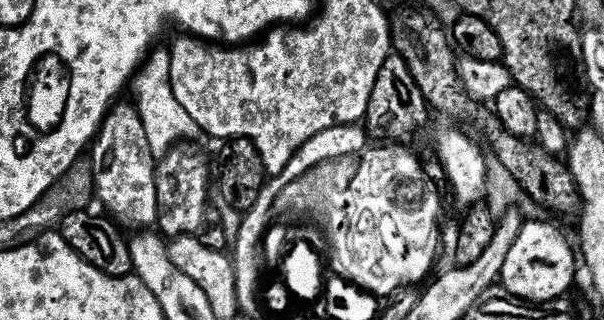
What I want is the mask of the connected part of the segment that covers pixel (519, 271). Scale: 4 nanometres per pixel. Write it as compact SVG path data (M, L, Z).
M527 219L525 223L523 223L519 232L515 235L514 240L510 244L510 248L507 251L506 256L503 258L503 264L500 271L500 284L502 282L503 286L507 288L508 291L511 292L514 296L519 296L522 300L539 300L539 302L545 302L548 300L557 300L559 298L565 297L567 295L566 291L570 288L570 283L574 280L574 256L576 260L576 252L570 249L570 244L566 241L566 236L561 232L560 229L557 228L554 224L549 224L546 220L529 220Z

